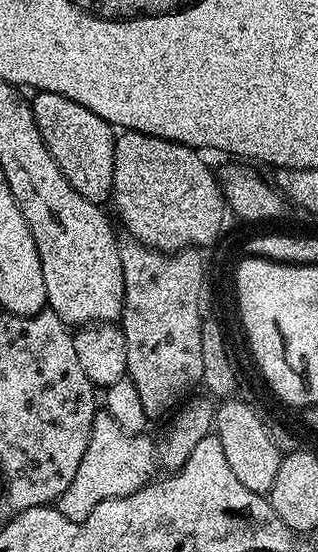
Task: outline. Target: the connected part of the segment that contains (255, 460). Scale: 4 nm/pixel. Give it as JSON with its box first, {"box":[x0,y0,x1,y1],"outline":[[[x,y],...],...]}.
{"box":[215,399,283,494],"outline":[[[225,399],[216,406],[215,436],[223,443],[227,455],[227,464],[231,472],[238,477],[239,483],[247,491],[268,494],[271,483],[275,483],[275,474],[279,472],[279,463],[283,453],[277,449],[272,439],[270,426],[248,405],[238,399]]]}

